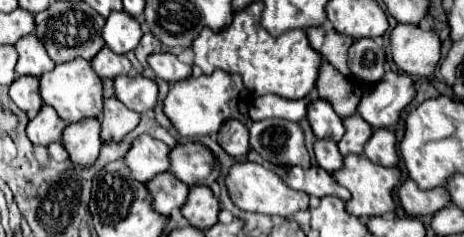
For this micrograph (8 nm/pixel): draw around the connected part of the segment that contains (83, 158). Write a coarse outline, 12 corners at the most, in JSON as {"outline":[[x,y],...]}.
{"outline":[[97,119],[65,127],[61,143],[73,165],[91,167],[101,149]]}

